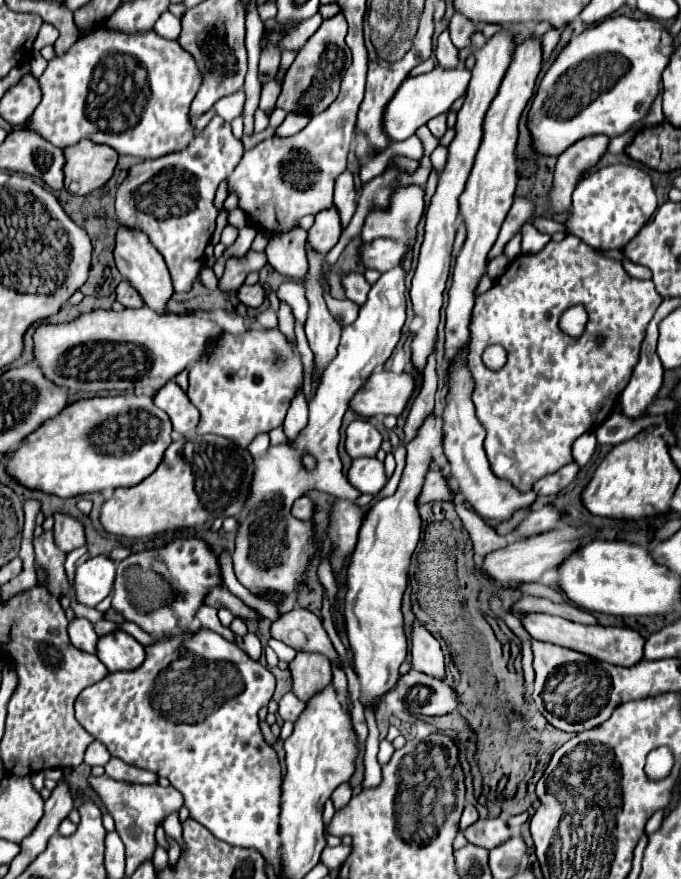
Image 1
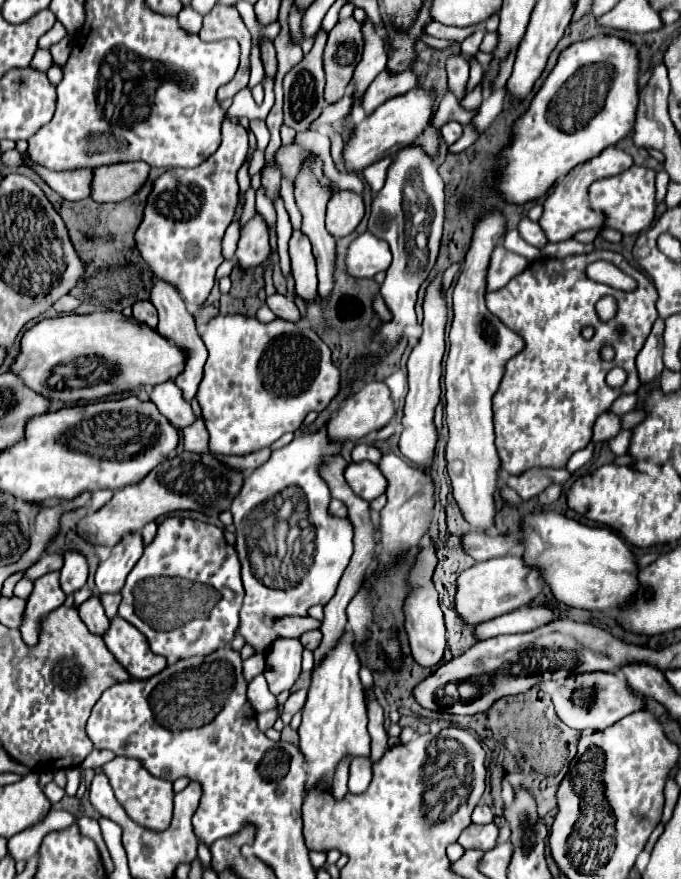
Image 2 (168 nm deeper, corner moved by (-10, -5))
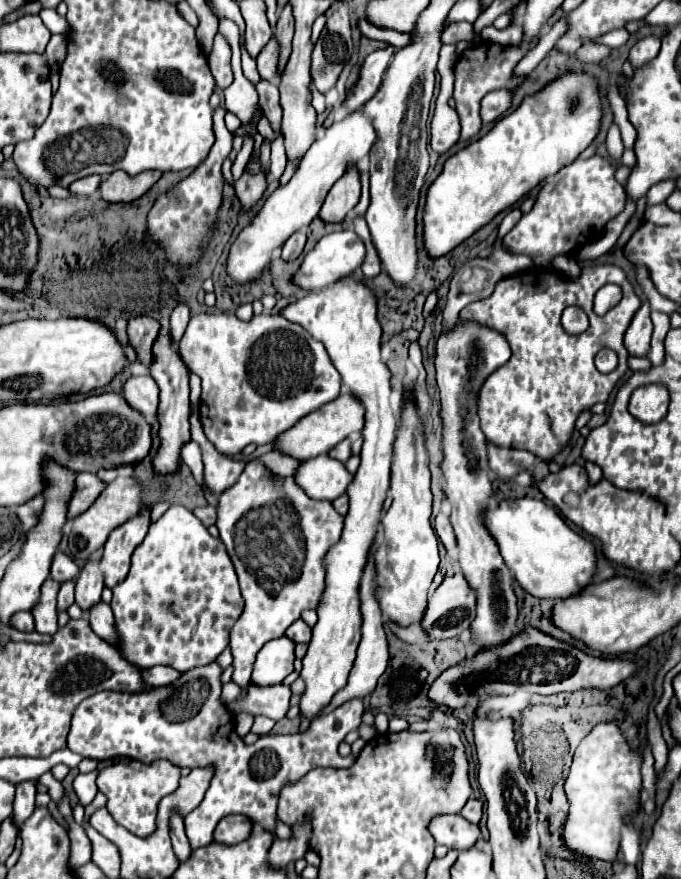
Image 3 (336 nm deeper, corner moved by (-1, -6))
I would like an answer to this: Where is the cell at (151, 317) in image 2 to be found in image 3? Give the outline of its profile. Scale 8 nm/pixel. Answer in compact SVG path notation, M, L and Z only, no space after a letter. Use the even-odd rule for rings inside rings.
M134 317L128 323L128 345L136 353L136 361L142 365L152 363L152 345L158 339L160 323L150 317Z

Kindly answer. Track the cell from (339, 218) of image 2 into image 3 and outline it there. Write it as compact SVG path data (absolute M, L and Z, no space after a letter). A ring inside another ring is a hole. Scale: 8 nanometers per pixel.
M352 165L328 191L320 217L330 223L342 223L346 213L356 207L358 199L360 199L360 169Z

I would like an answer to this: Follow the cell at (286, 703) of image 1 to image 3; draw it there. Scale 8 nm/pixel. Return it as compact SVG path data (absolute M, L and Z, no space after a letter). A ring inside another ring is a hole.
M278 683L278 685L248 685L246 693L232 701L228 705L228 709L238 715L238 713L250 713L250 715L266 715L274 721L282 719L290 707L290 697L292 697L292 689L290 685Z

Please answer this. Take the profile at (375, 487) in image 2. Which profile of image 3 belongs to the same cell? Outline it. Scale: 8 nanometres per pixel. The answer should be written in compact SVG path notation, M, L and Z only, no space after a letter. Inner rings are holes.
M318 455L298 465L294 471L294 481L310 499L334 501L346 493L352 473L346 471L344 463L334 461L328 455Z

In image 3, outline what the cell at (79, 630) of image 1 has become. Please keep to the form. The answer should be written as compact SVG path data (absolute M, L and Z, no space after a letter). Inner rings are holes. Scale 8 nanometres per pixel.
M90 559L78 579L76 579L76 603L82 607L84 615L86 611L100 601L100 593L104 589L104 577L102 577L102 565L98 559Z

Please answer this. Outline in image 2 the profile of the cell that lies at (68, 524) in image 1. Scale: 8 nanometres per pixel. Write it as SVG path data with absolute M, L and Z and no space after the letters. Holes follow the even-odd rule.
M67 550L63 552L63 560L63 568L59 570L61 588L65 594L73 594L87 582L87 558L77 550Z

